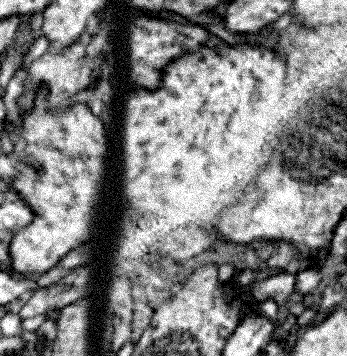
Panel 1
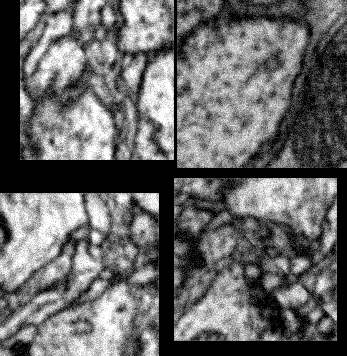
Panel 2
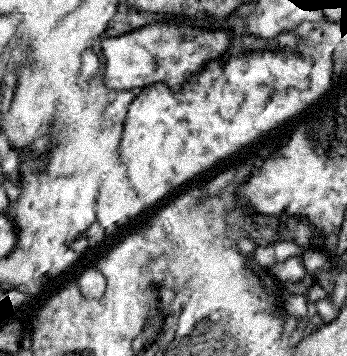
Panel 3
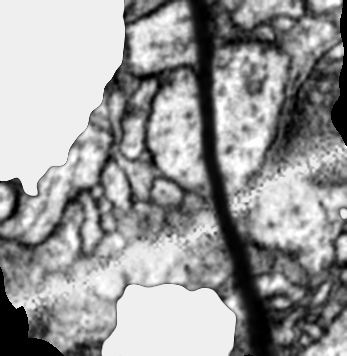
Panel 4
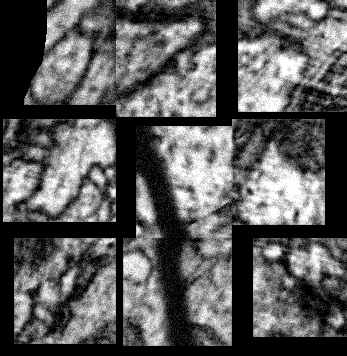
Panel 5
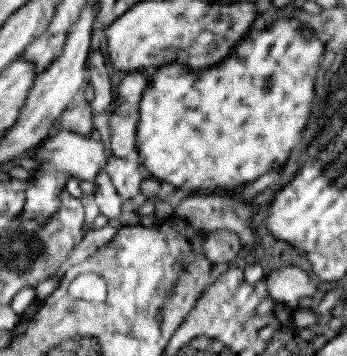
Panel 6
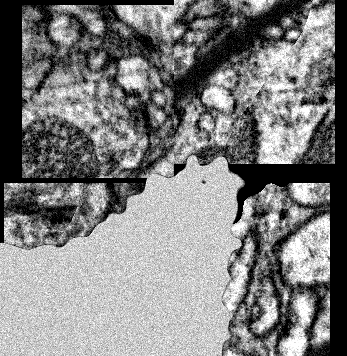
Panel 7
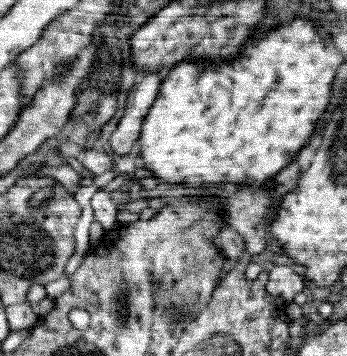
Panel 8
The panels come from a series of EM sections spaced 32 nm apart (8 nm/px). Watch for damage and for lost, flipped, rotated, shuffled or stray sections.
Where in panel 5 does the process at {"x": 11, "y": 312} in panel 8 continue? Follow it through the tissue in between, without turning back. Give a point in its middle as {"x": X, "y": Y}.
{"x": 50, "y": 293}

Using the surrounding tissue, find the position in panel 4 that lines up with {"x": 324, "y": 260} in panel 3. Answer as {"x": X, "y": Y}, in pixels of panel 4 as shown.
{"x": 311, "y": 291}

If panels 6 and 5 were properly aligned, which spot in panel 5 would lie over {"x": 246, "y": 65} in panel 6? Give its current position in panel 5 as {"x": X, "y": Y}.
{"x": 186, "y": 78}

